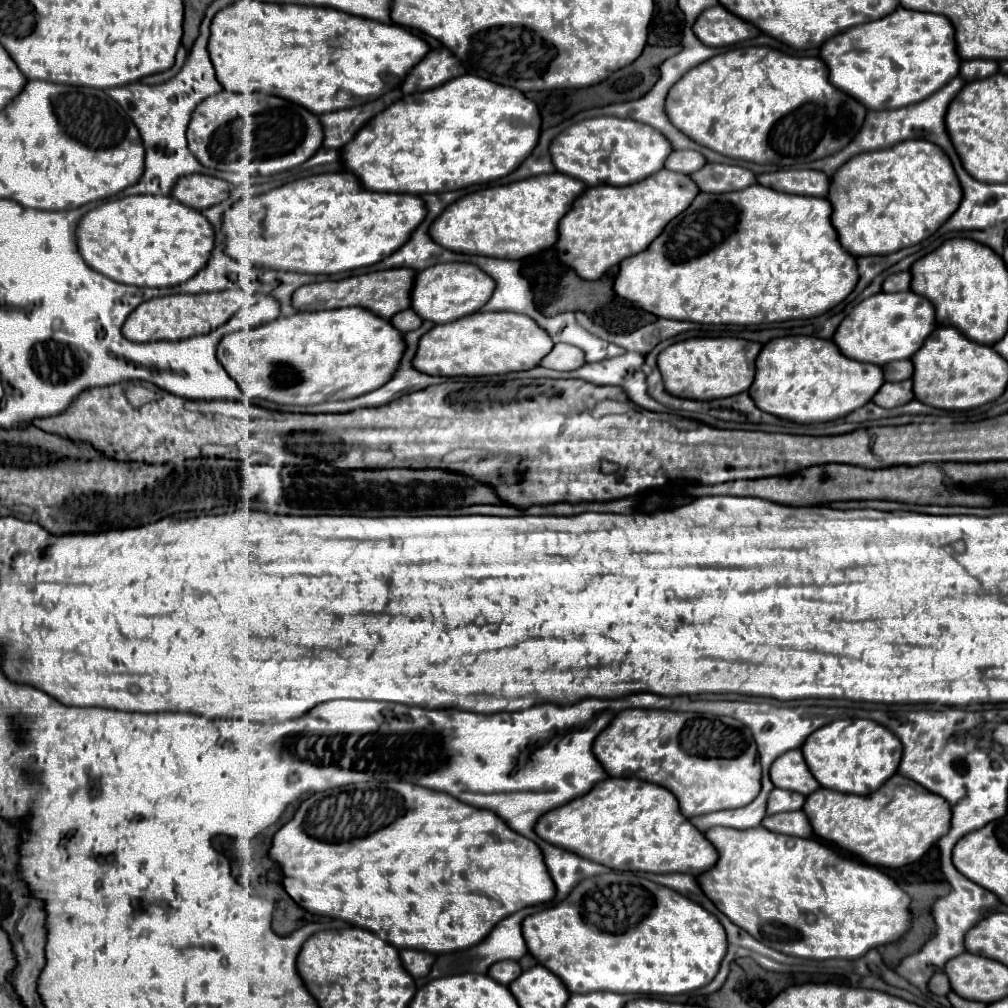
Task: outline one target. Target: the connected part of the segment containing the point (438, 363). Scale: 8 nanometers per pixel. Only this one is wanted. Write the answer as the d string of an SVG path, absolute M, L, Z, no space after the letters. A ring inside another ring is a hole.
M474 312L472 316L464 316L454 320L452 324L440 324L428 330L420 342L414 356L412 366L430 376L494 376L494 374L508 374L518 370L530 370L538 366L540 358L548 354L554 346L550 336L536 324L532 318L516 314L516 312Z

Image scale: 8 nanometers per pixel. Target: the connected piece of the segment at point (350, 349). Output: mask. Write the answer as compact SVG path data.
M358 306L280 316L264 326L226 334L216 350L218 362L224 366L228 376L236 380L246 398L264 398L292 406L356 398L356 394L374 390L380 382L388 382L392 370L396 370L400 354L404 354L404 340L396 330L392 330L392 326L388 326L388 320Z

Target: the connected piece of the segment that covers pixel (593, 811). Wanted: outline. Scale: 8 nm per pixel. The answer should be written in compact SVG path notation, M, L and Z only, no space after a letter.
M606 778L582 798L542 814L536 834L552 846L622 872L684 872L698 876L716 862L714 846L680 814L672 792L636 778Z

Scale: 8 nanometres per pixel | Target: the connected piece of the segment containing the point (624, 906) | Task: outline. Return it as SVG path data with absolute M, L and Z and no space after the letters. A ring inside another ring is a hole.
M622 872L586 878L558 906L526 916L522 922L522 934L528 952L540 966L552 970L572 994L608 990L620 994L674 996L692 992L712 982L728 946L722 924L702 906L688 902L688 898L666 886Z

